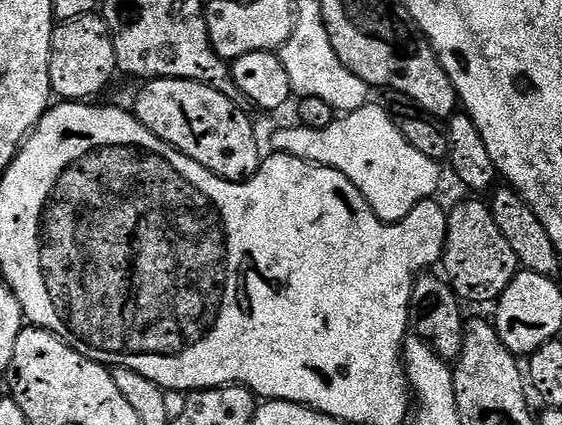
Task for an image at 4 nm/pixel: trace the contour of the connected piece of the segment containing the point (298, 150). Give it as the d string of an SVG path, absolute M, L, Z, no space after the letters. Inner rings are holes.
M367 104L359 110L351 110L335 117L328 128L308 128L301 124L286 126L278 130L270 138L270 150L276 154L296 156L305 162L317 162L327 170L341 170L344 176L358 189L361 201L370 205L370 210L382 222L397 224L408 217L421 202L433 199L438 185L442 182L442 170L435 159L424 156L424 152L416 152L408 140L396 128L396 124L388 116L388 112L380 104Z

